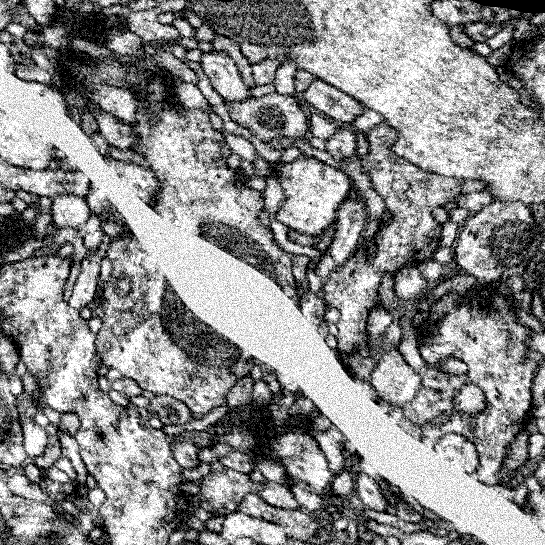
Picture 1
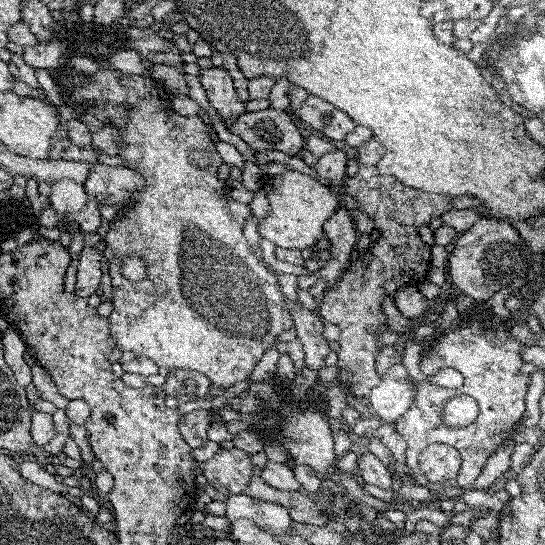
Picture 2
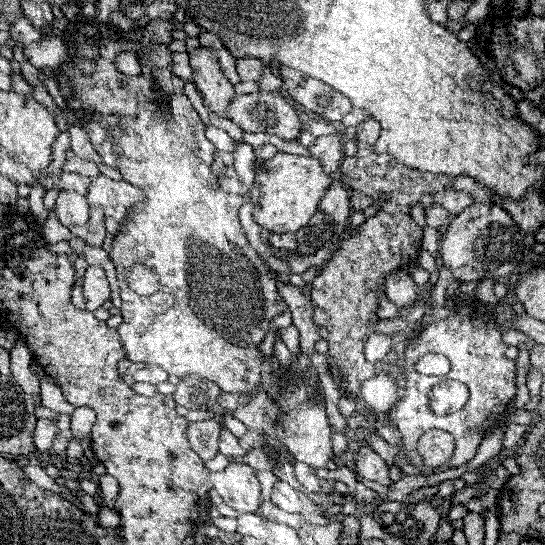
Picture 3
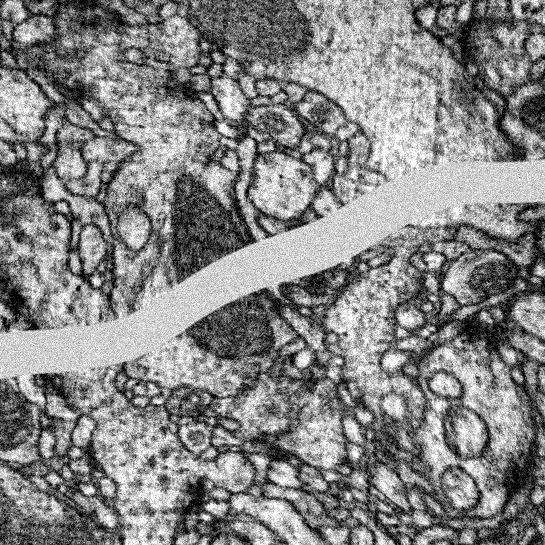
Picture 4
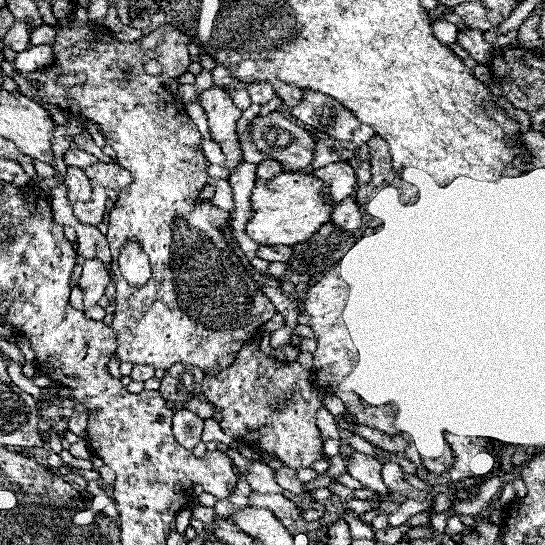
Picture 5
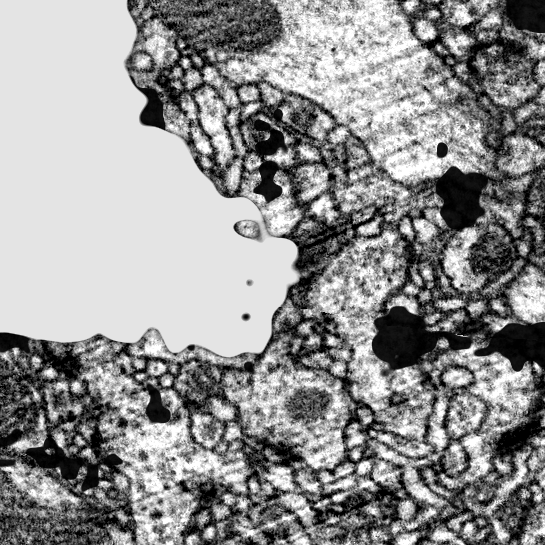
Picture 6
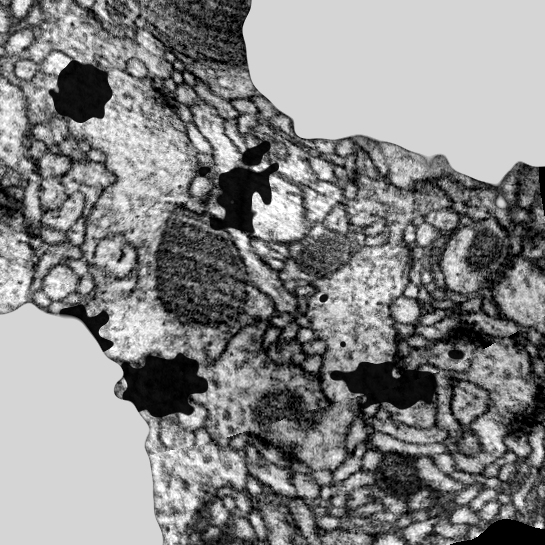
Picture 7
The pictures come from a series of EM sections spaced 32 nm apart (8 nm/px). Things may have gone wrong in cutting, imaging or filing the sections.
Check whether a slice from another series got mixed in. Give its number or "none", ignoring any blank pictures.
none

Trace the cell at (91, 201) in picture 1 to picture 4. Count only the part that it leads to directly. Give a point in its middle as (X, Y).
(114, 152)

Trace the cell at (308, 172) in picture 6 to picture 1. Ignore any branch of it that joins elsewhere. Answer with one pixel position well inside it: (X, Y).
(341, 146)

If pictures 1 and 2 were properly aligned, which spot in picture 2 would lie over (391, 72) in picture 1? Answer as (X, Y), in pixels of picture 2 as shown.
(383, 82)

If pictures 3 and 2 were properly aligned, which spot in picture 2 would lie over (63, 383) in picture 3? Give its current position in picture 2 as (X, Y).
(56, 374)

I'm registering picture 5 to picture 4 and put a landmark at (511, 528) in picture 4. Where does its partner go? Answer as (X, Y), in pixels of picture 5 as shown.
(487, 488)

